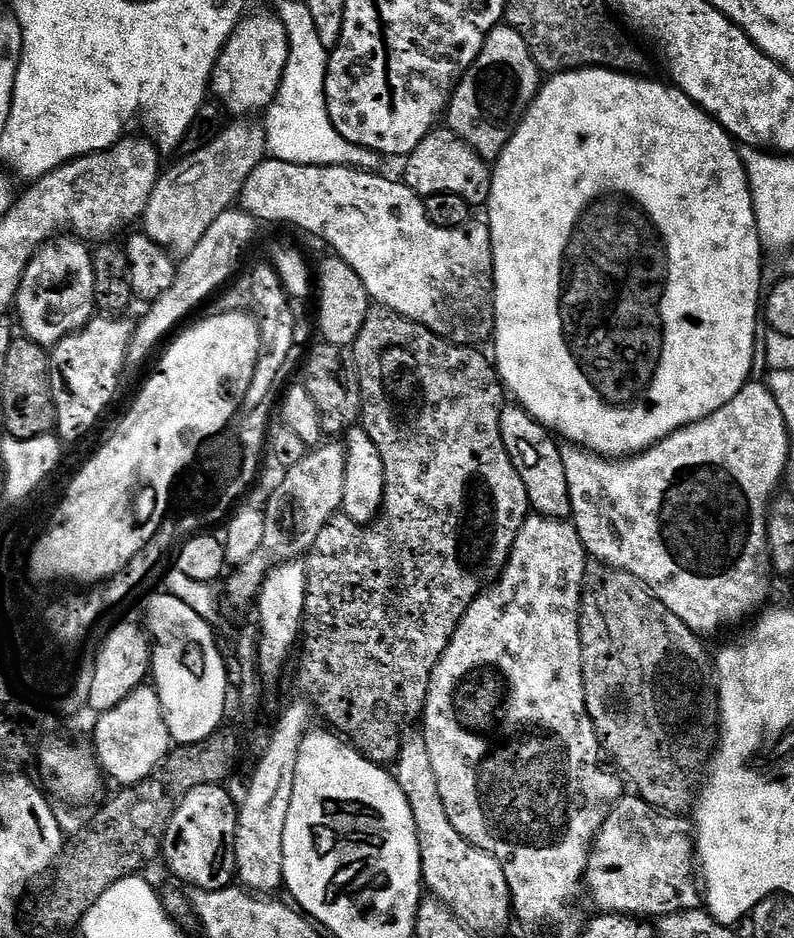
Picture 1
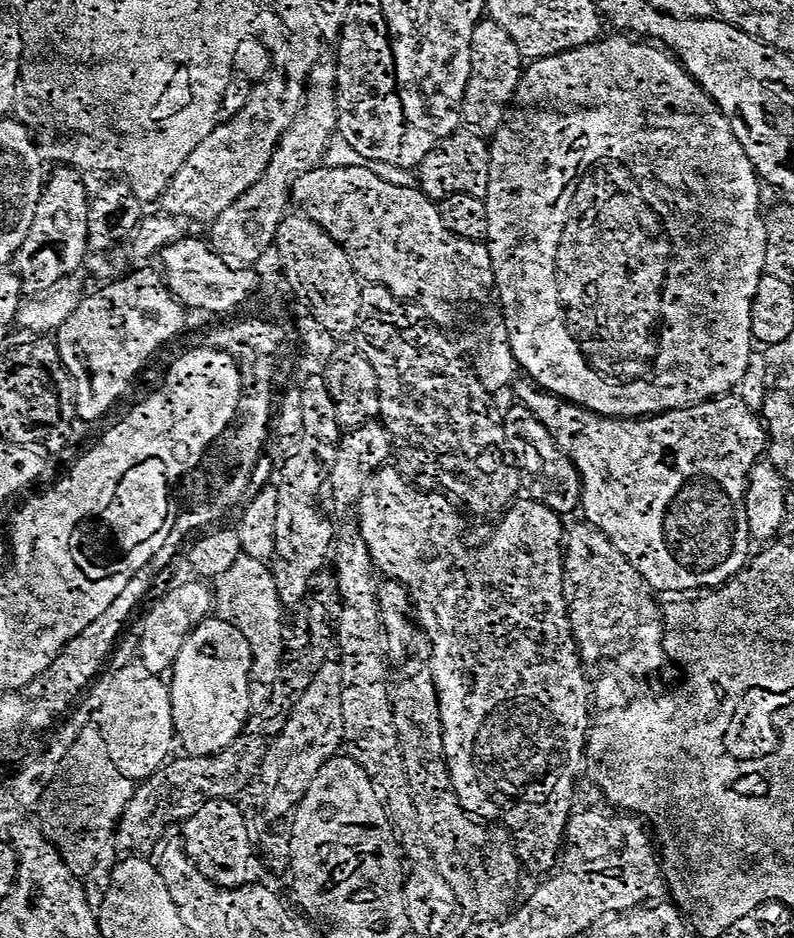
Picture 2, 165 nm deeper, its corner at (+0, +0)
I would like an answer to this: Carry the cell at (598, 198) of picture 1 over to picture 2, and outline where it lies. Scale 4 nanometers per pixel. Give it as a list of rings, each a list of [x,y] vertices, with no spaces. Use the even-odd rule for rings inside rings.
[[[612,34],[612,37],[601,38],[595,44],[587,44],[585,48],[575,48],[550,58],[533,60],[527,65],[523,78],[520,80],[520,91],[516,94],[514,107],[503,128],[496,133],[491,141],[492,161],[490,162],[490,190],[488,191],[488,238],[487,245],[492,259],[492,269],[496,272],[496,292],[498,300],[504,303],[503,327],[508,333],[508,341],[517,365],[528,371],[527,379],[537,388],[560,396],[571,404],[579,404],[581,408],[597,412],[599,416],[617,420],[634,420],[650,416],[660,416],[664,412],[673,412],[683,408],[692,408],[695,404],[706,404],[710,400],[727,397],[748,376],[748,367],[752,364],[752,327],[750,314],[754,306],[754,294],[758,294],[758,282],[765,276],[766,234],[768,225],[765,213],[760,213],[762,201],[760,189],[762,181],[756,174],[756,168],[750,162],[746,150],[742,150],[742,142],[734,138],[734,130],[730,130],[730,122],[720,113],[720,107],[702,90],[702,86],[680,65],[675,56],[659,46],[648,42],[637,42],[624,34]]]

